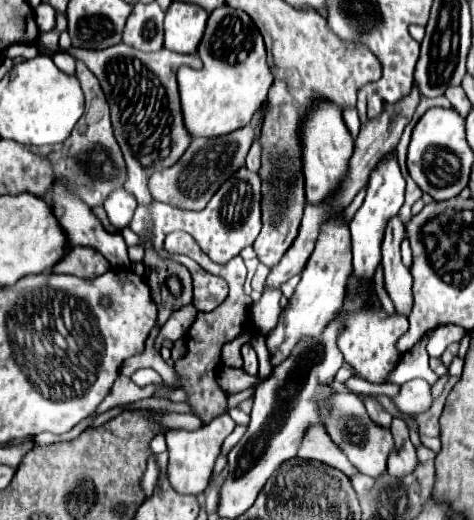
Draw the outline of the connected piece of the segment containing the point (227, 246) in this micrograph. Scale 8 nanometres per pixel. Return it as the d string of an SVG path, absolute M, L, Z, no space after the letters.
M245 166L239 168L235 174L231 174L223 186L215 192L215 196L209 200L209 204L205 206L205 210L183 210L171 204L163 204L153 200L151 204L139 204L133 220L129 224L129 228L141 238L141 244L145 246L147 236L145 230L149 228L149 242L153 244L155 252L161 258L171 258L165 250L163 250L163 240L169 232L173 230L183 230L187 234L191 234L197 244L201 246L201 250L217 264L227 264L231 258L235 258L243 248L251 246L255 242L255 238L261 232L261 178L257 172L247 170Z

